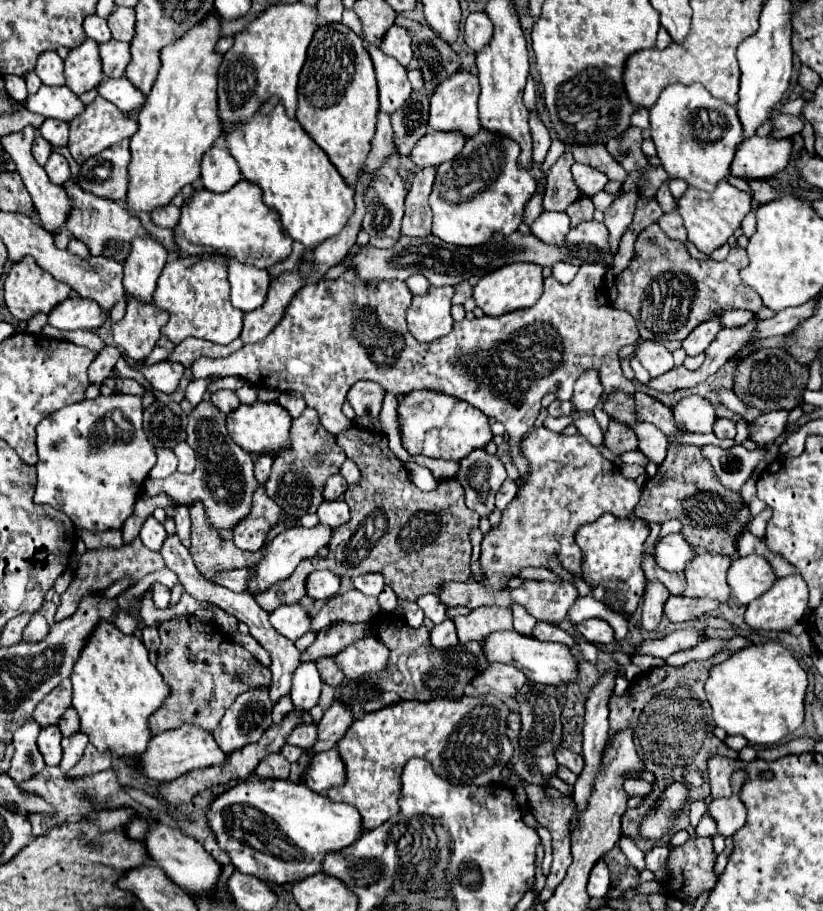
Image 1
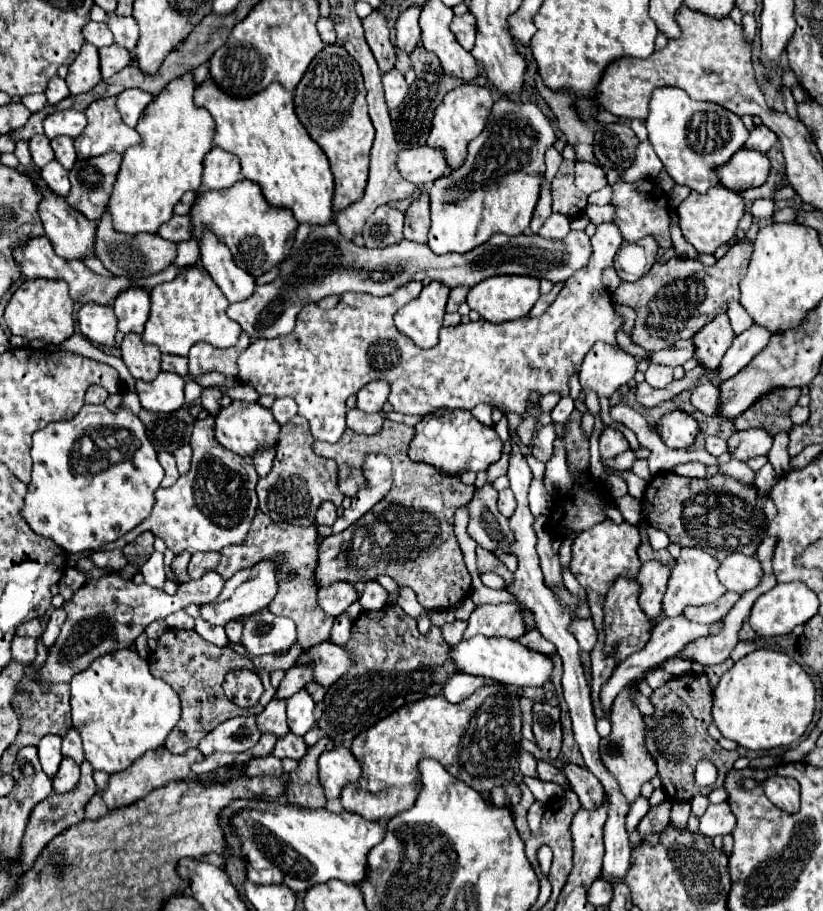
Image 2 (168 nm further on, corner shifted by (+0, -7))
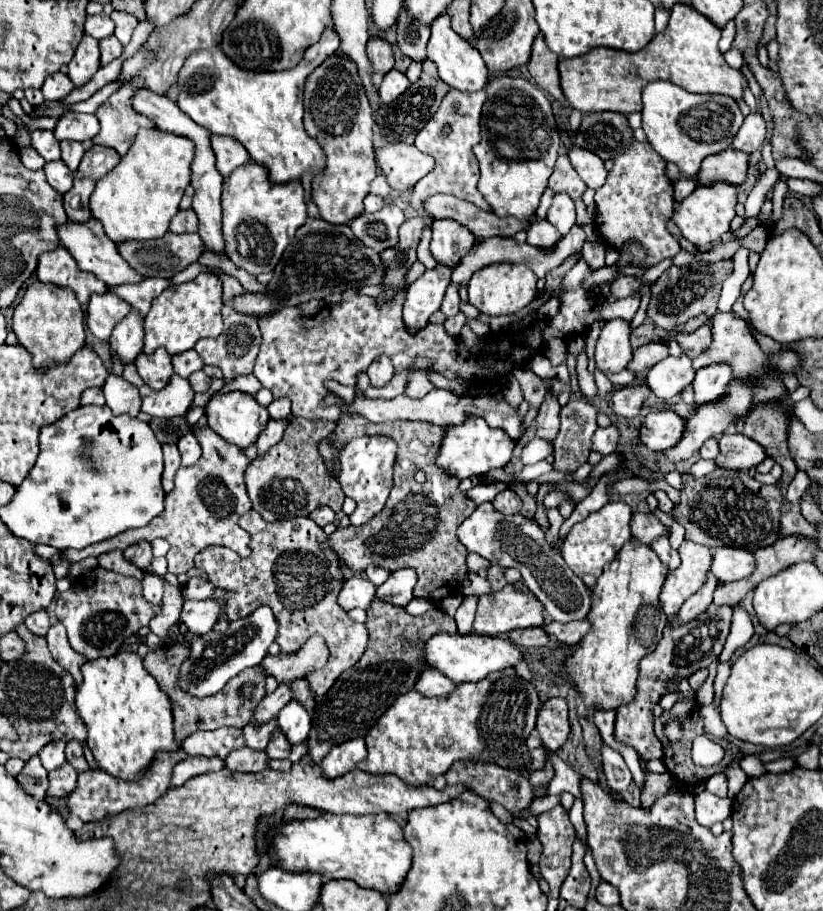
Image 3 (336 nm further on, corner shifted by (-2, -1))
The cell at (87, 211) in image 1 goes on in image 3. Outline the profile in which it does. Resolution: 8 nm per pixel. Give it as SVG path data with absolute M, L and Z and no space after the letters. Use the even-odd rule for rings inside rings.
M166 233L162 239L150 239L150 241L130 241L130 243L118 243L118 251L120 255L128 261L130 267L134 267L140 275L144 277L172 277L174 273L182 271L184 267L188 267L190 263L196 263L200 253L204 251L202 239L198 233L184 233L184 235L176 235L176 233Z

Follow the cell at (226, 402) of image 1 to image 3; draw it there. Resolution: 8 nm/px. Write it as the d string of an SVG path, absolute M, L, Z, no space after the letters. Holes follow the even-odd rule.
M204 371L192 373L192 375L188 377L188 381L190 381L190 385L192 385L192 389L194 389L196 393L206 393L206 391L210 389L210 383L212 383L212 379L210 379Z

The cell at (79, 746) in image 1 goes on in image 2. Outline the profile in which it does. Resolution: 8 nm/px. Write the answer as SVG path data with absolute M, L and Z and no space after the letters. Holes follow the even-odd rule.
M68 757L62 759L62 765L58 769L58 773L54 775L54 793L68 793L76 787L80 777L80 767L72 765L72 761L68 761Z

